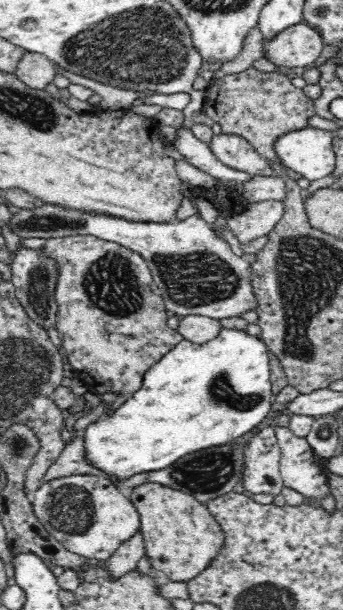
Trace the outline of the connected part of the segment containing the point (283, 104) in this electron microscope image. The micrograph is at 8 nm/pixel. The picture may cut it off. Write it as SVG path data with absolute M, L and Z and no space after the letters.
M253 67L246 69L249 77L245 77L245 91L249 87L249 103L243 109L249 109L249 113L206 113L214 122L222 127L222 133L227 135L241 136L247 140L257 153L266 157L267 160L279 163L279 158L273 150L273 143L277 137L307 127L307 119L315 116L313 100L305 94L301 88L291 84L287 75L277 72L262 72Z

